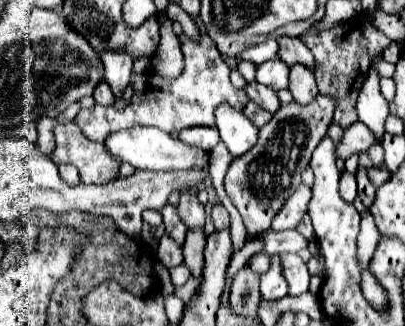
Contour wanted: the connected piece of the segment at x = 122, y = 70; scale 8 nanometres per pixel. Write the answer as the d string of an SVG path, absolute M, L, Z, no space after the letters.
M104 51L100 55L102 59L102 65L104 65L104 77L106 77L106 83L110 85L112 93L116 99L122 99L124 97L124 91L130 83L130 73L132 73L132 57L124 51Z

